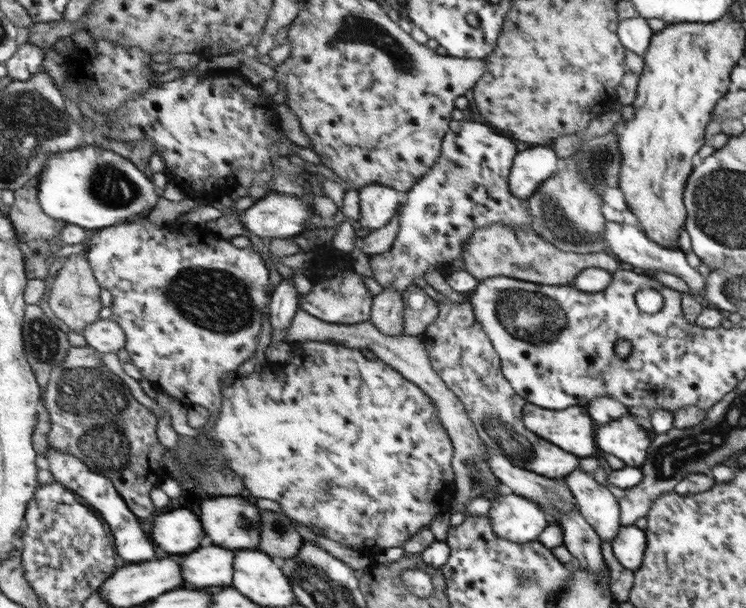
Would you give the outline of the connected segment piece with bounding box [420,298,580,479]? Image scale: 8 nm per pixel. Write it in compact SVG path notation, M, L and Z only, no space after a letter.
M448 298L435 302L440 311L436 320L420 335L421 340L426 346L432 368L462 402L476 432L485 444L496 452L507 455L516 466L546 478L564 478L578 469L578 456L560 450L555 443L548 442L527 429L523 420L523 409L528 404L527 400L517 394L515 387L503 374L499 354L488 340L482 324L475 320L472 304L468 300L457 303Z

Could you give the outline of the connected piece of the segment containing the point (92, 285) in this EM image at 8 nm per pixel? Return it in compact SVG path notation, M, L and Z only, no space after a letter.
M74 254L69 256L58 271L51 290L49 304L55 315L63 320L65 324L83 334L86 328L99 321L102 312L102 284L91 266L88 254Z

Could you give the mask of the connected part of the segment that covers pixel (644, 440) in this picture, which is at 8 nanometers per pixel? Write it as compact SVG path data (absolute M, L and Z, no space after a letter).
M630 411L628 415L601 425L599 445L602 454L614 454L625 465L641 467L647 462L650 434L636 422L636 413Z

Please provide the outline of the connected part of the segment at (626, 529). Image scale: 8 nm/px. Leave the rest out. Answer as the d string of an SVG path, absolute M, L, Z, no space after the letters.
M636 525L621 526L618 535L612 539L614 556L626 570L638 570L647 552L647 532Z

